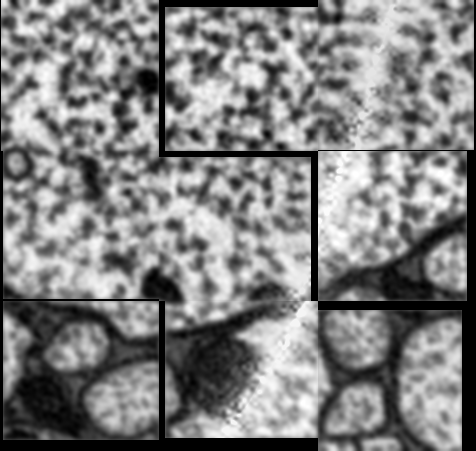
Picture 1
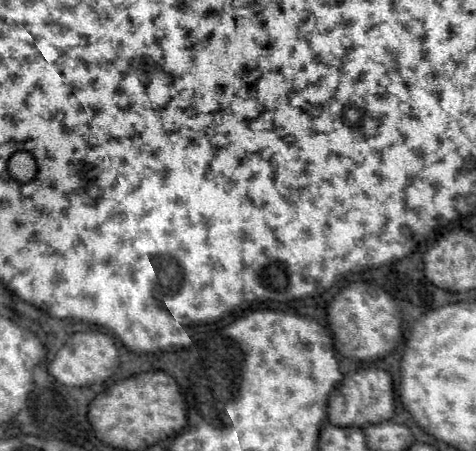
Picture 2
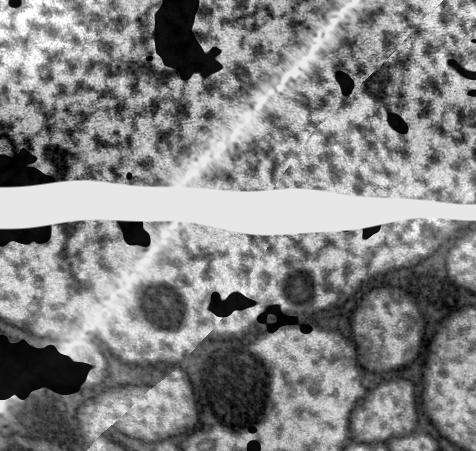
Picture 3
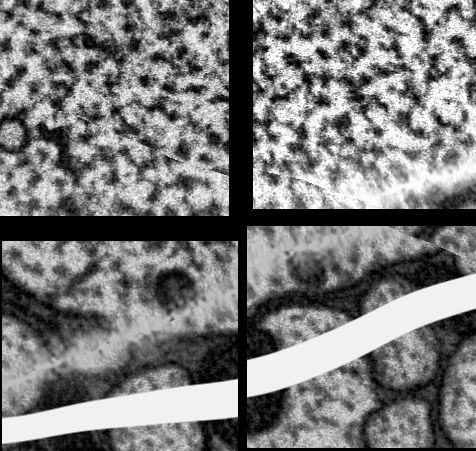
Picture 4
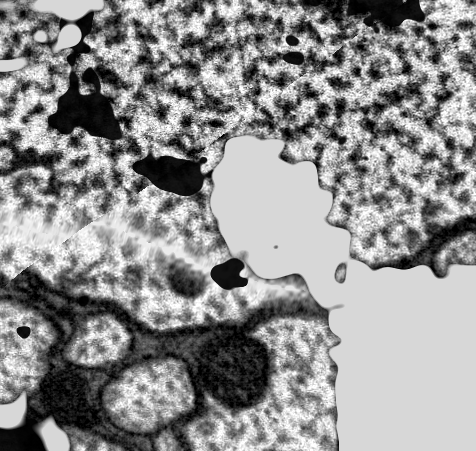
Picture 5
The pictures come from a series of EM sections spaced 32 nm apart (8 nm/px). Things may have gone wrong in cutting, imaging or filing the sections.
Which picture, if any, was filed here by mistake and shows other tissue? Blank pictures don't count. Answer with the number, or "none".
none

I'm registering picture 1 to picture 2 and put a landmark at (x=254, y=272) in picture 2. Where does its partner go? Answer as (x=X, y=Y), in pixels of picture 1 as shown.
(x=249, y=296)

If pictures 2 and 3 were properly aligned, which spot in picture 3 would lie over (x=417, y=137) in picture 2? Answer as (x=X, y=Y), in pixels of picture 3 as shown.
(x=438, y=110)

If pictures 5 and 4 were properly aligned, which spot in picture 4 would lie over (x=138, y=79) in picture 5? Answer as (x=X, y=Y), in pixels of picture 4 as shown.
(x=121, y=46)

